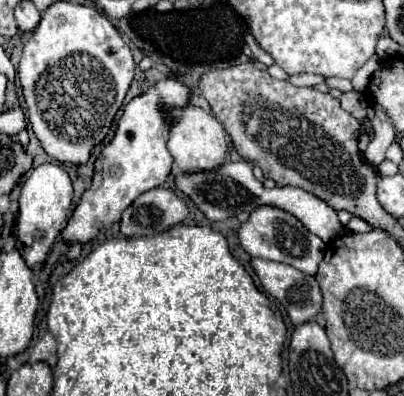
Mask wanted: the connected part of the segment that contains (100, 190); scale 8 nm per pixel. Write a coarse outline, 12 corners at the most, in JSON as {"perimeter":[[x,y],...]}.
{"perimeter":[[162,78],[126,104],[60,234],[86,244],[166,182],[192,88]]}

